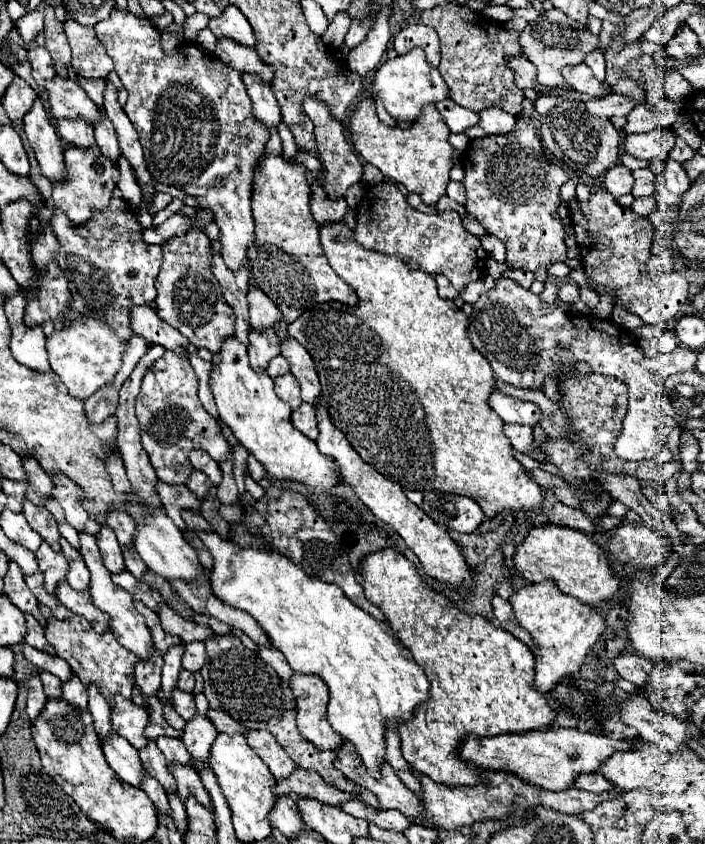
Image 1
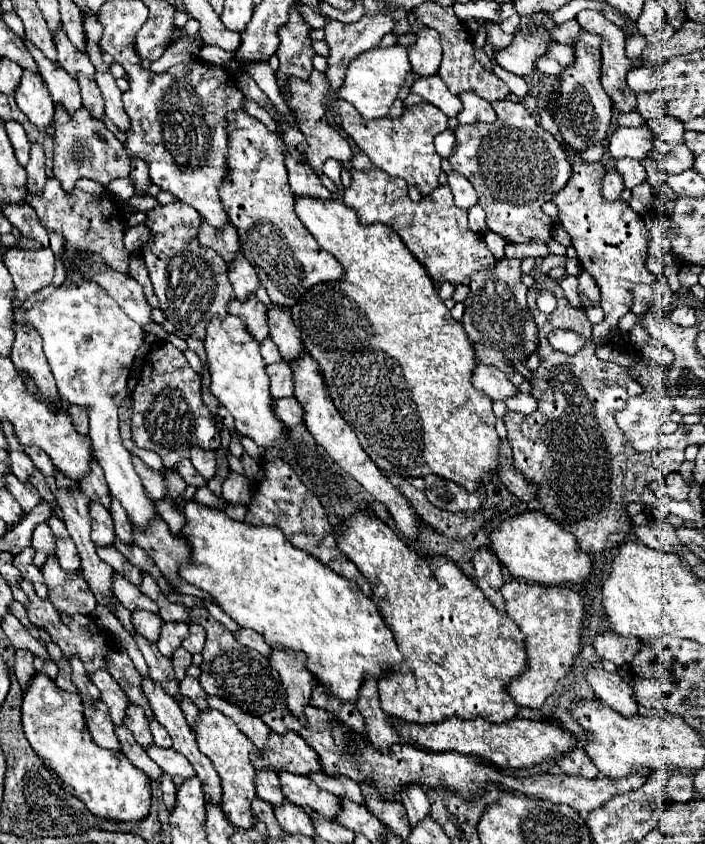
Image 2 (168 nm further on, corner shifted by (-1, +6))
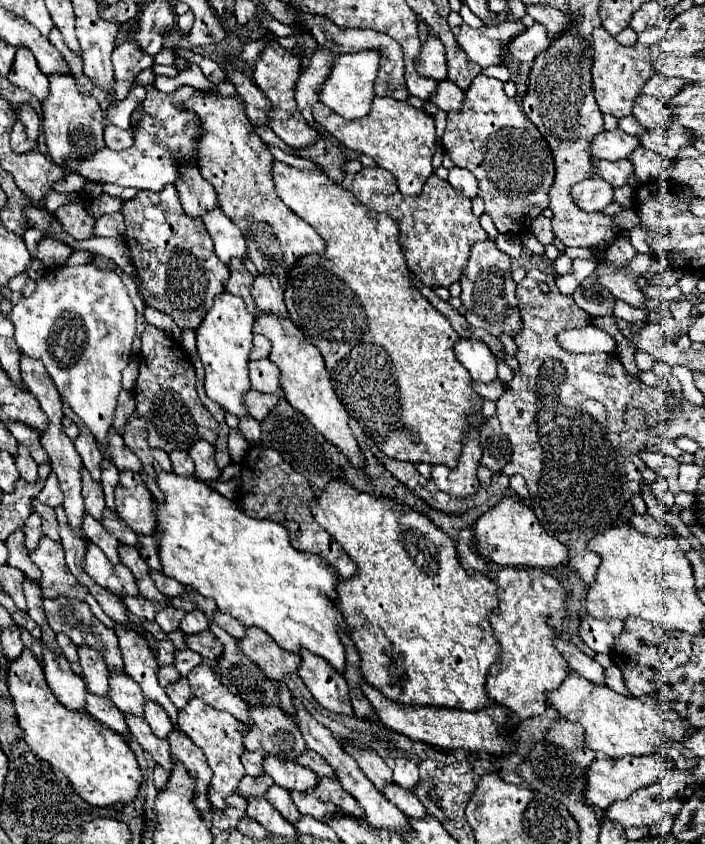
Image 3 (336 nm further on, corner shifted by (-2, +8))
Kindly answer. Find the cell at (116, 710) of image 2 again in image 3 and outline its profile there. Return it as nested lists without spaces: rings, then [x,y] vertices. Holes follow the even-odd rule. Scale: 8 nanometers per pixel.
[[[79,646],[79,662],[83,666],[83,680],[87,690],[95,696],[109,696],[109,670],[97,650]]]

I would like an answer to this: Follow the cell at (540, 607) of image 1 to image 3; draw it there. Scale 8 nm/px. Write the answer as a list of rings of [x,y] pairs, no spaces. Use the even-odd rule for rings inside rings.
[[[503,568],[497,576],[499,612],[491,616],[491,626],[503,648],[501,664],[493,666],[487,676],[487,692],[491,698],[511,710],[509,726],[543,714],[547,708],[545,692],[561,686],[569,674],[569,664],[557,652],[553,640],[563,634],[567,592],[559,580],[543,570]]]

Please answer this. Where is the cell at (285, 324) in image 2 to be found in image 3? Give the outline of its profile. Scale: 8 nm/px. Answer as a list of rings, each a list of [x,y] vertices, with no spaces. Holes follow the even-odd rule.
[[[261,274],[253,280],[253,298],[259,310],[287,318],[287,306],[283,300],[283,286],[273,276]]]

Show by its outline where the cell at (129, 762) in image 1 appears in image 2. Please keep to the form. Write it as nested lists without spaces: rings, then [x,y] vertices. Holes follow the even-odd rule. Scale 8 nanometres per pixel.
[[[102,700],[84,702],[84,720],[98,746],[110,748],[110,750],[120,750],[120,742],[114,734],[112,718],[108,714],[108,706]]]

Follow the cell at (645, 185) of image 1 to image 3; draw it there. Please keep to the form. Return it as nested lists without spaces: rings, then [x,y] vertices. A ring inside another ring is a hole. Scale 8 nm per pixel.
[[[599,160],[597,162],[597,176],[601,176],[603,180],[609,180],[615,188],[625,186],[631,174],[633,174],[633,164],[629,160],[617,160],[617,162]]]

